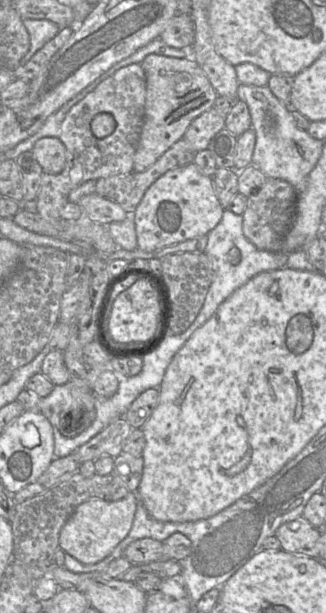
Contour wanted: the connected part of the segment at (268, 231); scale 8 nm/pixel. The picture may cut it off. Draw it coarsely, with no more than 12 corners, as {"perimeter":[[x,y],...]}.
{"perimeter":[[268,178],[247,198],[244,236],[283,251],[297,191]]}

